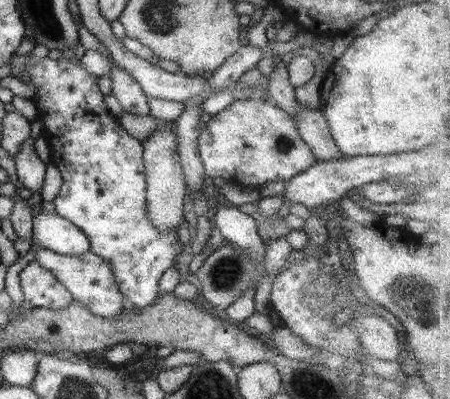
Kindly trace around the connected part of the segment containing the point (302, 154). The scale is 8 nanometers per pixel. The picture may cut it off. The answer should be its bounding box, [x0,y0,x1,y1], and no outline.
[198,100,317,186]

